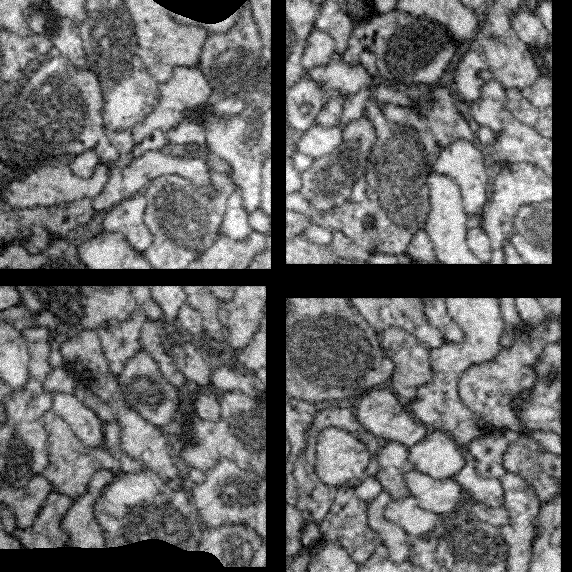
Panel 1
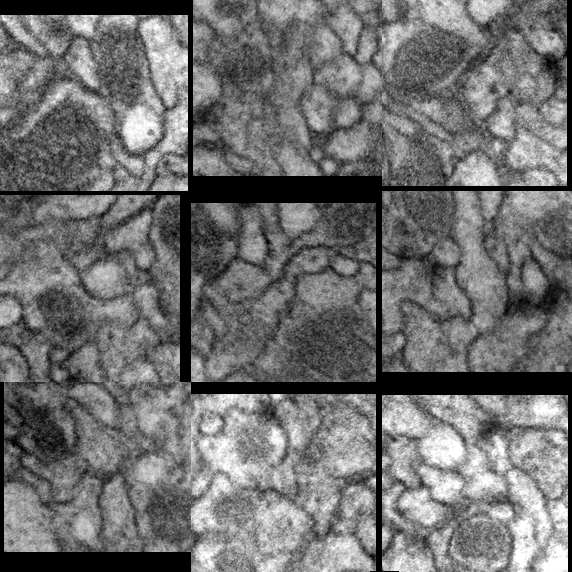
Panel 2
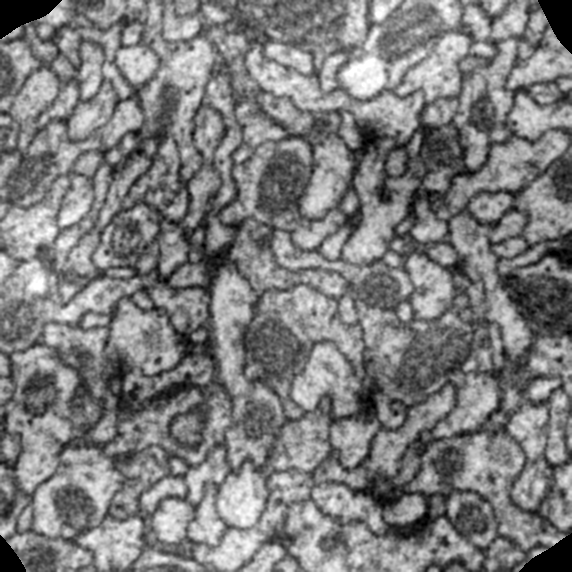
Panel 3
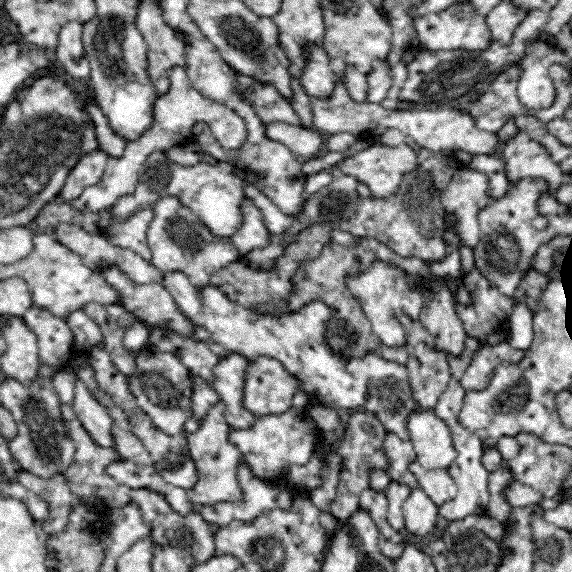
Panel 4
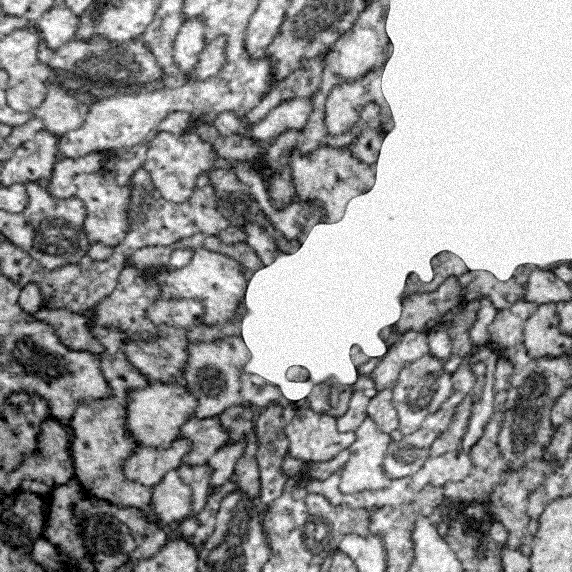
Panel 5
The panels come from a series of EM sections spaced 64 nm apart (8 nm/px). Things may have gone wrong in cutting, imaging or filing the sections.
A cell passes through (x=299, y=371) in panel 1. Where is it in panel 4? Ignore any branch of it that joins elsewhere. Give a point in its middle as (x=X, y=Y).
(x=353, y=332)

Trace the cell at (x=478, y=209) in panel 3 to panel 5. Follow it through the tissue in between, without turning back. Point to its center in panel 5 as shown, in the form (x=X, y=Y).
(x=262, y=29)

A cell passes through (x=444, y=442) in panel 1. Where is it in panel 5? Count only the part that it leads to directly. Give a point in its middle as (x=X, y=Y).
(x=158, y=409)

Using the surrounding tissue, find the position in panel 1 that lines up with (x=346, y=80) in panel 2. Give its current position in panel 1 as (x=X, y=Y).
(x=333, y=78)

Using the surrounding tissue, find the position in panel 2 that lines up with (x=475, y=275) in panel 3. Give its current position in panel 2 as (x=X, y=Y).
(x=377, y=94)

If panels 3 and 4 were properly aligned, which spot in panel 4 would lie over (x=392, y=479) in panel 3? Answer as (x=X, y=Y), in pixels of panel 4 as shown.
(x=490, y=310)

